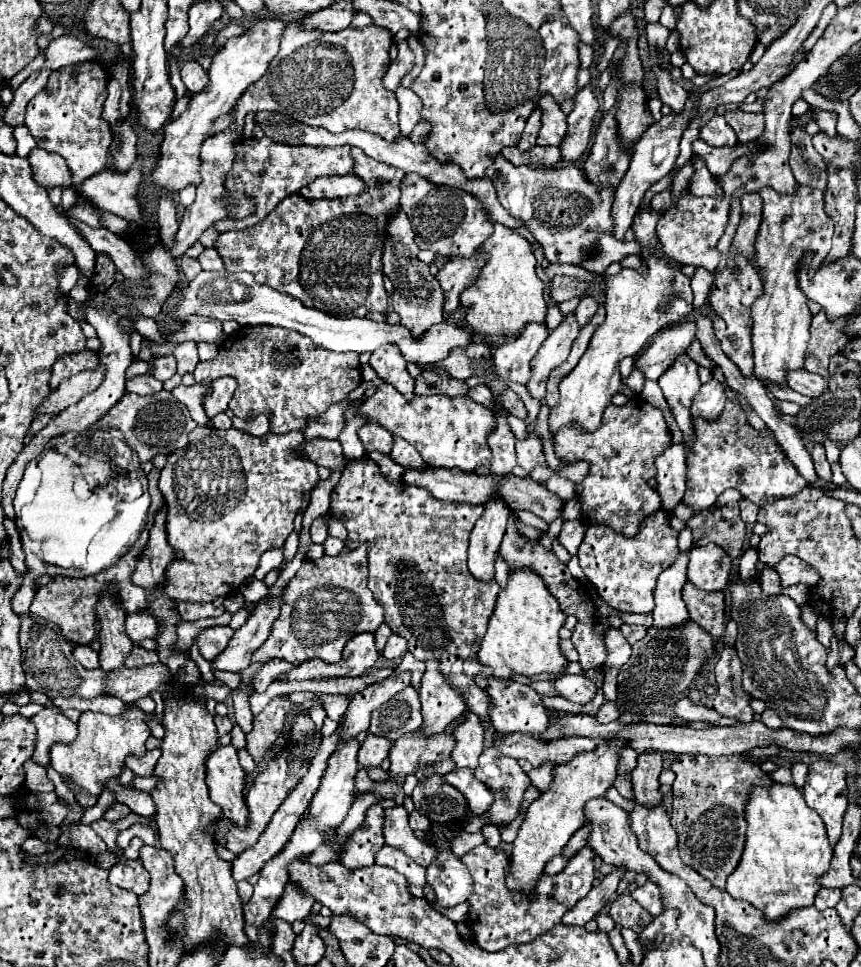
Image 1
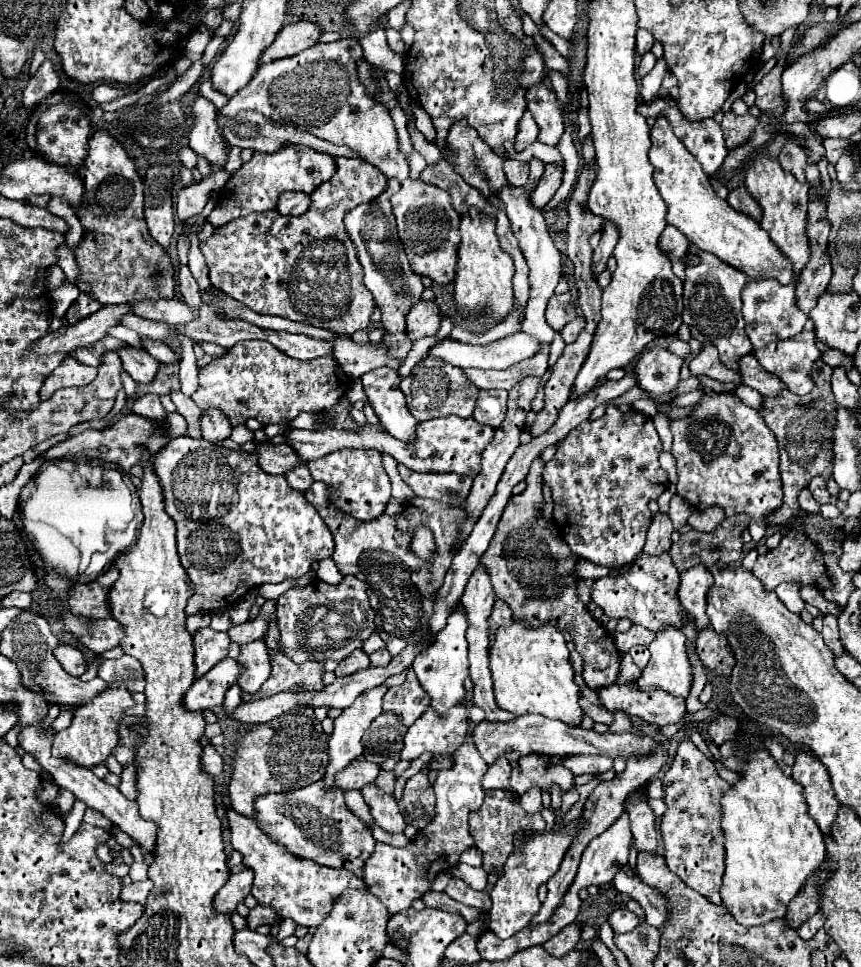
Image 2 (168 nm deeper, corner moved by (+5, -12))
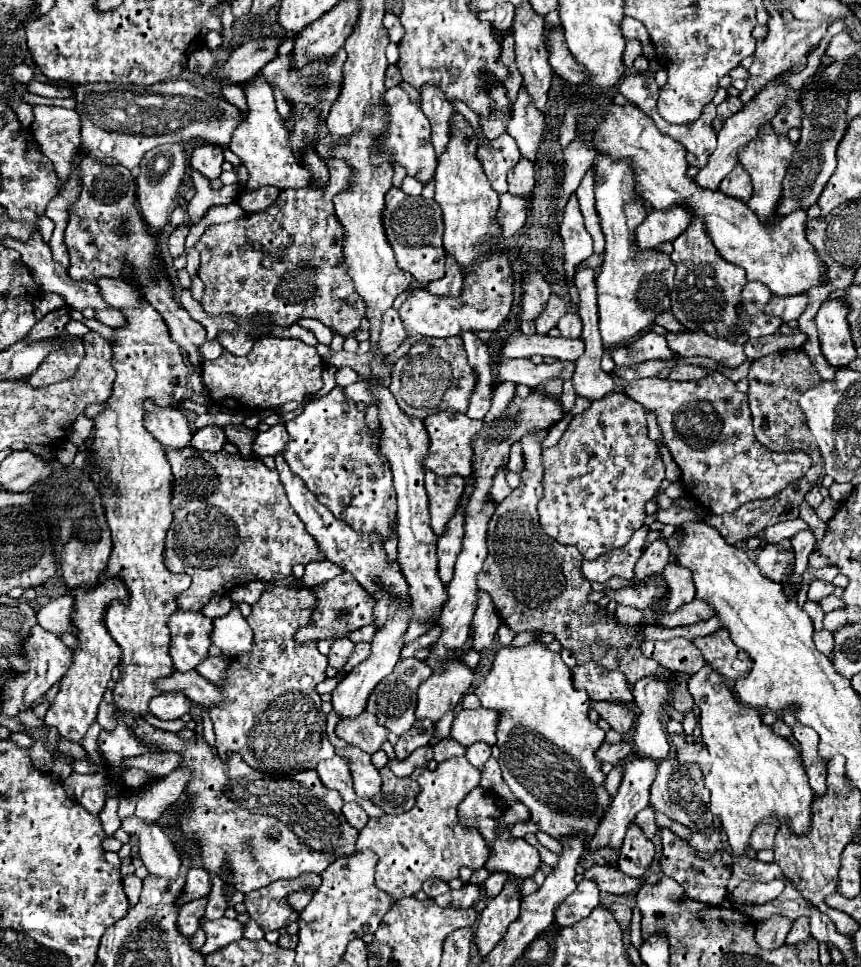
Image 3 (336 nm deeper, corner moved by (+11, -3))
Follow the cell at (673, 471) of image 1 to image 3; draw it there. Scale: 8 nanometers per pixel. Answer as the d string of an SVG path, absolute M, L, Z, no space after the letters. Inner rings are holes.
M654 540L646 550L644 554L640 556L640 560L636 562L634 566L634 576L636 580L640 582L646 582L650 580L652 576L660 576L664 566L668 564L668 558L670 558L670 550L666 546L664 540Z

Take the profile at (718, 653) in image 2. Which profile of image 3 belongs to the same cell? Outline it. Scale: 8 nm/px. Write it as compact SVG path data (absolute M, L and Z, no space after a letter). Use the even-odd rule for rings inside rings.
M726 628L704 636L704 638L694 638L694 646L702 652L704 660L712 664L726 680L740 680L748 674L750 668L750 656L736 648L730 640L730 632Z

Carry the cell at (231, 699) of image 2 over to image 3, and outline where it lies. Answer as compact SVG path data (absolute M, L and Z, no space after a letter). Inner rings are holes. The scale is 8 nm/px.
M208 656L200 666L196 666L196 670L204 676L204 678L208 678L212 684L220 684L222 682L222 678L224 678L224 670L228 668L228 660L224 658L224 656Z

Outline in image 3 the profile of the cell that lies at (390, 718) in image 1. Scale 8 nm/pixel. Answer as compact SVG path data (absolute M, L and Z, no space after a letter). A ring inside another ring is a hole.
M362 712L356 718L342 718L336 724L336 736L348 744L356 744L368 754L374 754L386 740L388 730L380 728L380 724L376 724L376 718L370 712Z

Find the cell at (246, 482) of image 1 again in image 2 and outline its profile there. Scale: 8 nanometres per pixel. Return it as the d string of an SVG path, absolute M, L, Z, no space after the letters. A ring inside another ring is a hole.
M176 437L154 457L154 471L164 491L164 509L176 521L176 541L180 563L190 575L194 595L188 599L186 615L226 609L244 597L250 589L264 583L280 583L290 577L302 577L314 561L322 561L334 551L334 537L322 521L304 491L288 485L284 475L264 473L256 453L226 451L210 441Z

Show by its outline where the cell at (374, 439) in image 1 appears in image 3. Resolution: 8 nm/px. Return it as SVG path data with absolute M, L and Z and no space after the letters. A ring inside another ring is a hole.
M334 388L326 396L310 400L301 414L298 414L294 420L286 422L290 440L286 444L284 458L290 470L306 482L308 490L318 498L318 502L330 508L330 512L338 520L346 522L356 532L378 534L380 540L386 542L394 532L392 526L396 520L396 492L392 488L392 474L388 472L388 466L376 454L380 428L372 434L366 424L365 412L358 410L355 402L342 394L344 394L342 388Z

